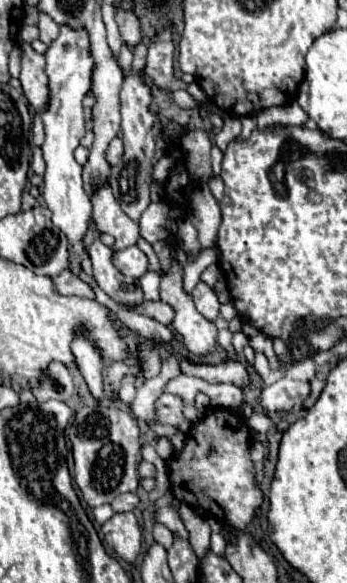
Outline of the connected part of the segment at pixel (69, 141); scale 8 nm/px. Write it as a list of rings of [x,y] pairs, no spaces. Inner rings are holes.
[[[63,24],[59,28],[59,36],[51,42],[51,46],[47,48],[45,52],[45,60],[47,60],[47,66],[45,66],[45,74],[49,78],[49,102],[47,102],[47,108],[41,112],[41,120],[43,120],[43,126],[45,126],[45,138],[47,138],[47,144],[43,142],[41,150],[43,150],[43,158],[47,162],[47,172],[45,172],[45,186],[43,186],[43,198],[45,198],[45,204],[47,208],[53,212],[53,224],[57,228],[61,228],[67,238],[69,238],[69,244],[71,244],[71,254],[73,254],[73,260],[71,260],[71,270],[75,274],[79,274],[79,264],[81,264],[81,258],[85,256],[85,244],[81,242],[83,240],[83,234],[87,232],[87,226],[89,226],[89,216],[91,216],[91,200],[89,196],[85,194],[83,190],[83,180],[81,180],[81,166],[75,162],[73,158],[73,150],[79,146],[79,140],[81,136],[85,134],[85,120],[83,120],[83,98],[87,96],[89,88],[91,88],[91,72],[93,72],[93,56],[89,54],[89,34],[85,28],[79,28],[75,30],[73,26],[69,24]]]

